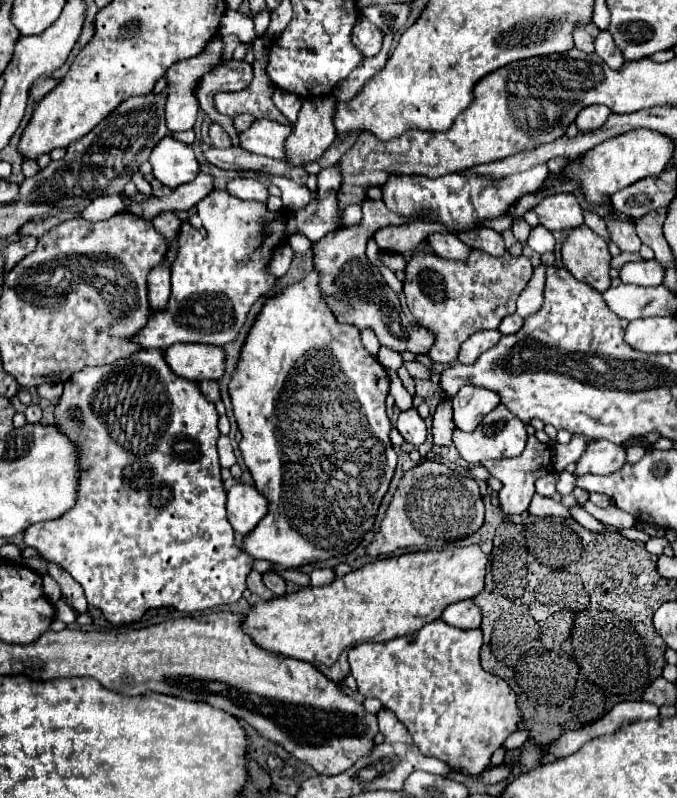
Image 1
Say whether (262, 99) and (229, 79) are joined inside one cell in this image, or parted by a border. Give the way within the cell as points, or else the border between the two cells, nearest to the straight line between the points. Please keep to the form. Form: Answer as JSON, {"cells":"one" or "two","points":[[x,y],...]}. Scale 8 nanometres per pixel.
{"cells":"two","points":[[233,119],[221,115],[216,110],[213,99],[220,92],[242,91],[248,88],[254,78],[252,65]]}

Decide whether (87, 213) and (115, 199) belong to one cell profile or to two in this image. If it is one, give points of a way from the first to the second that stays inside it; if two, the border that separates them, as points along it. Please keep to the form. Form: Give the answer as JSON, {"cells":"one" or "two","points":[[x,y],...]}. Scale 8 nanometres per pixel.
{"cells":"one","points":[[101,207]]}

